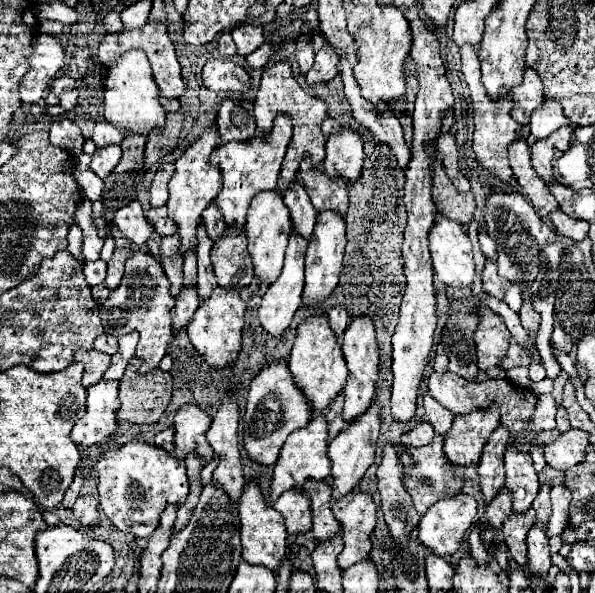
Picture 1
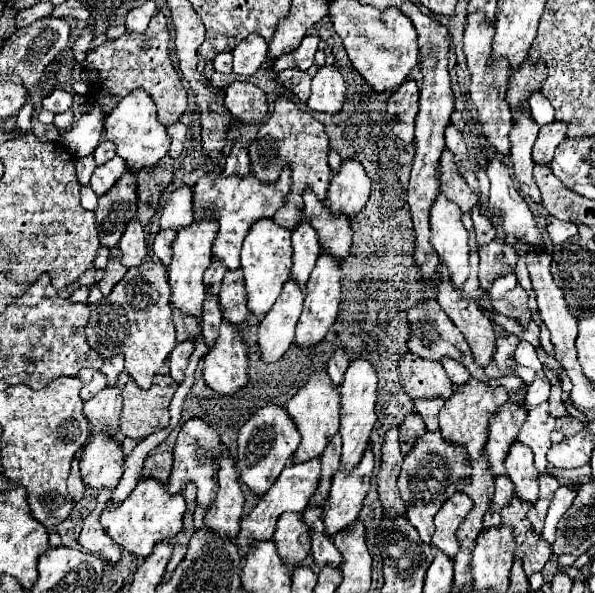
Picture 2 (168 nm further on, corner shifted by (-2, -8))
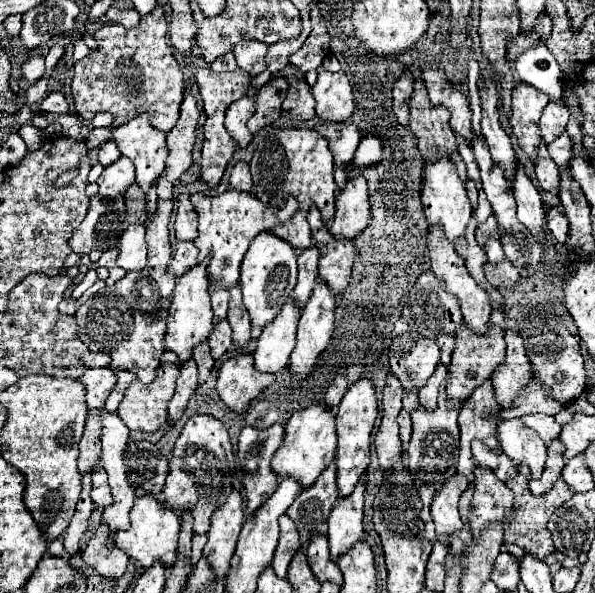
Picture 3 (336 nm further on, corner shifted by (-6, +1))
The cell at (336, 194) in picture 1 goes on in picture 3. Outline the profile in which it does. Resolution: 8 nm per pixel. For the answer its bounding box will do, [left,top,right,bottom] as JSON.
[308,206,354,296]

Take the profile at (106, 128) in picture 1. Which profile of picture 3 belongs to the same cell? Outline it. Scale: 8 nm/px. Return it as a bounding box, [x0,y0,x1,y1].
[98,140,122,166]

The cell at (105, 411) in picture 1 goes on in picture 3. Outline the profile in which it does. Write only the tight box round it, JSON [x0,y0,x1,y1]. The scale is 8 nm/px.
[90,470,114,510]

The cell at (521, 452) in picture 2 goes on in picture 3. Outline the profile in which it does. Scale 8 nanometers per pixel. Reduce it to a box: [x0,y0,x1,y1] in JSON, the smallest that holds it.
[498,418,546,478]

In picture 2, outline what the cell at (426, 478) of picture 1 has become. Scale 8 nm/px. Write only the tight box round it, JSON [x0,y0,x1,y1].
[398,431,470,543]

